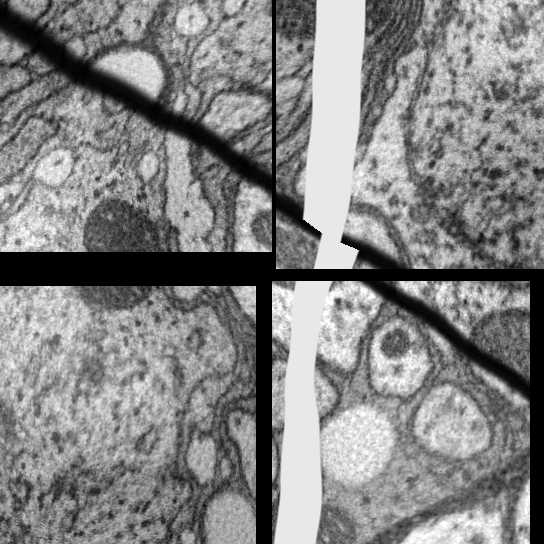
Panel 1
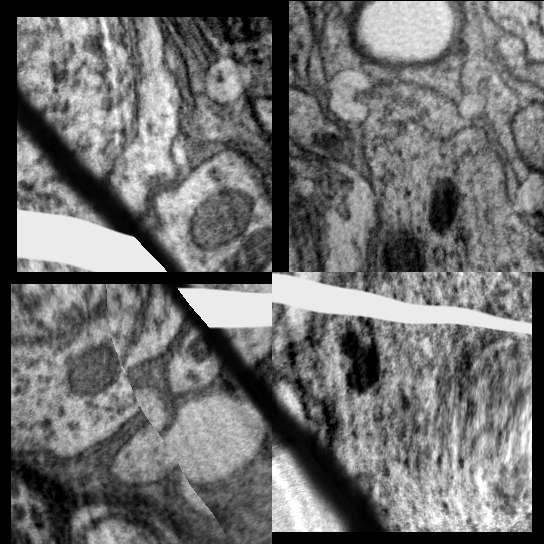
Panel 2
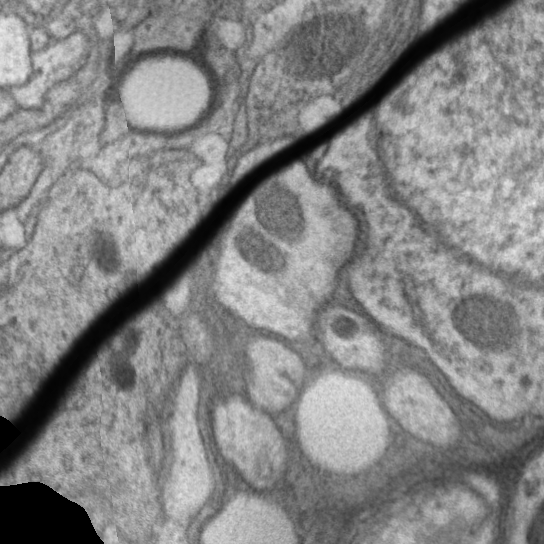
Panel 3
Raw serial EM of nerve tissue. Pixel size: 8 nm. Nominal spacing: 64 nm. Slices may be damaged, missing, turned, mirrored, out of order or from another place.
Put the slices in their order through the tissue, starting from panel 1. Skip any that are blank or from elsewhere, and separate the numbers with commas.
1, 3, 2

